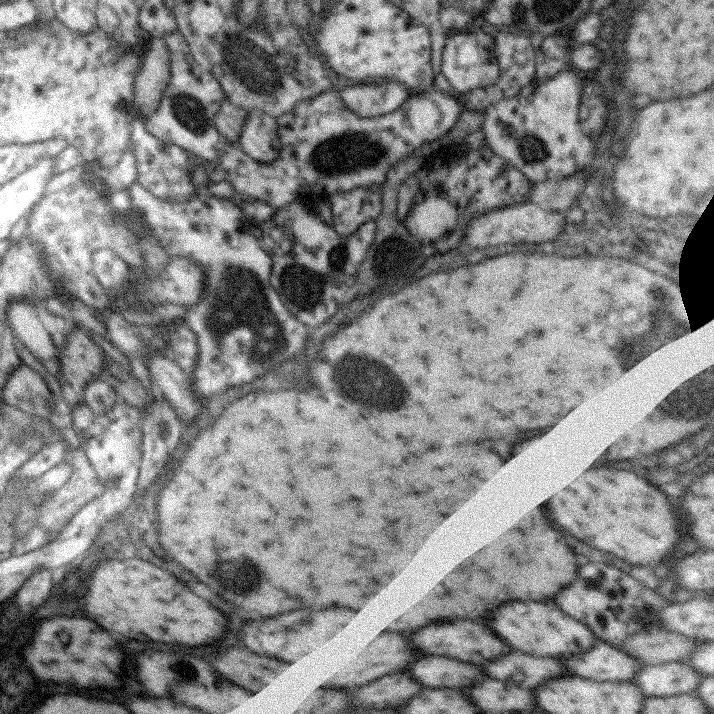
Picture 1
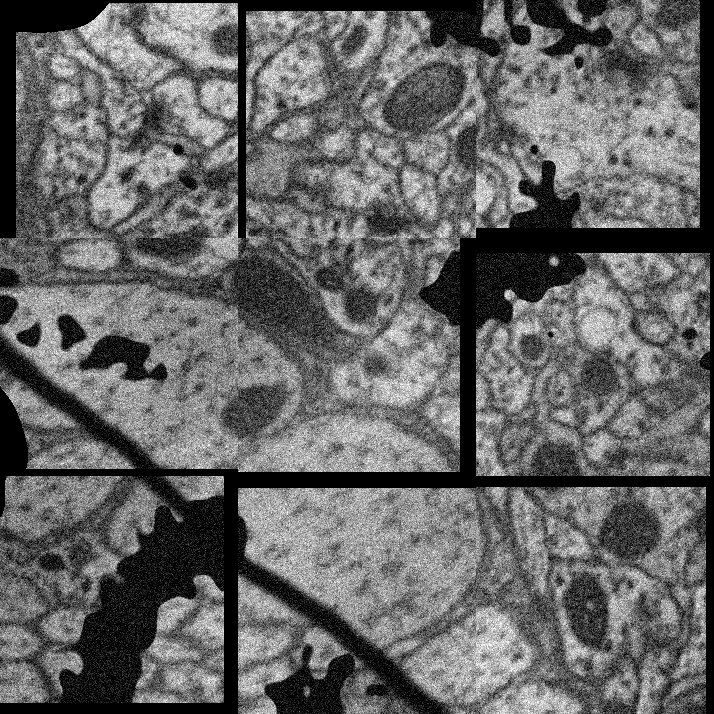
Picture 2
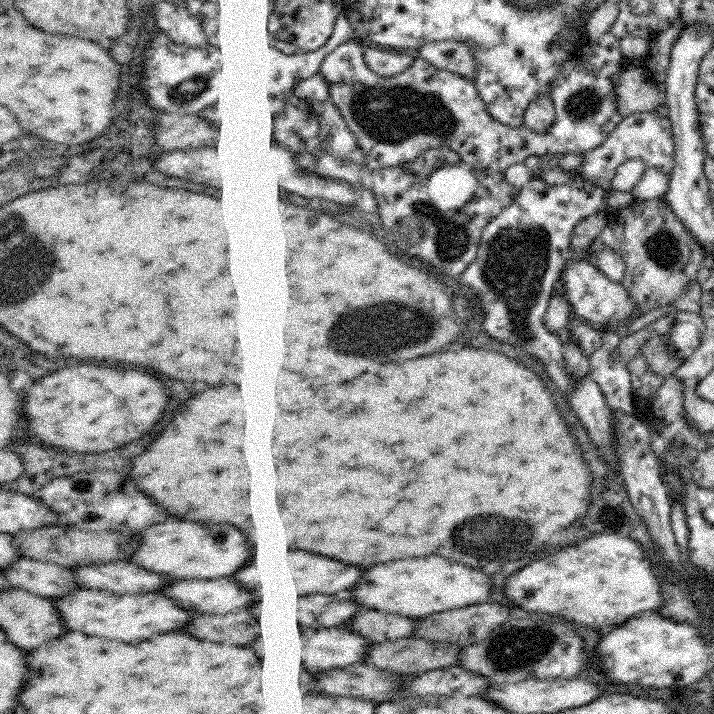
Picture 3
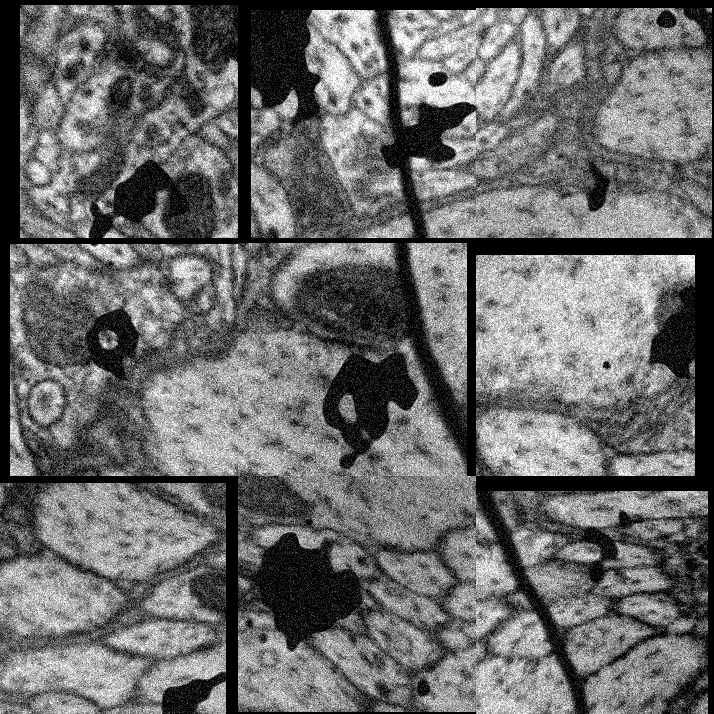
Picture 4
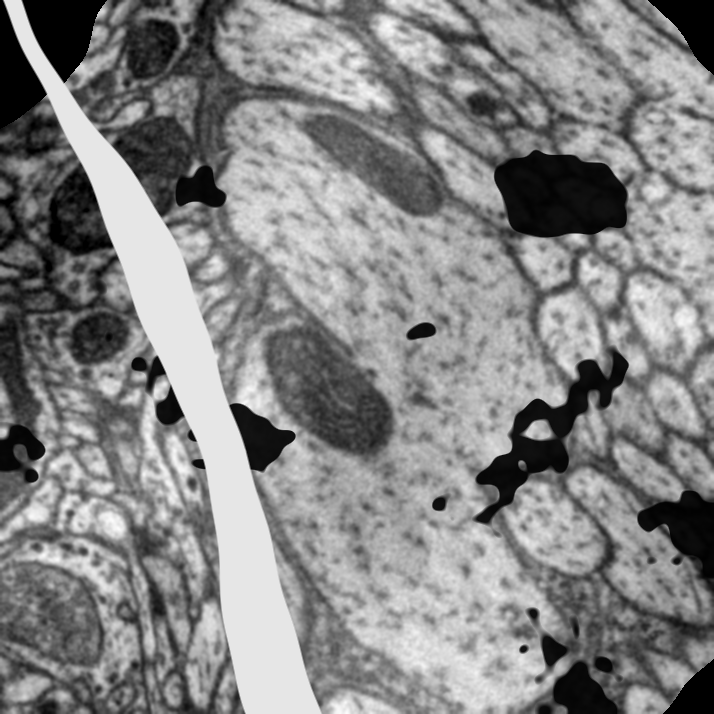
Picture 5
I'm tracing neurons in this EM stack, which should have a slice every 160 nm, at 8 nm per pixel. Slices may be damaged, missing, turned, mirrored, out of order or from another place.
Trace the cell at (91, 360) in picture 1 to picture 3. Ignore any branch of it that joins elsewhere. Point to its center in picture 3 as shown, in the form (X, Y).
(659, 358)

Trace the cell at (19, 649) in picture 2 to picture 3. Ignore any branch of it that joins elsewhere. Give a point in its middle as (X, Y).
(49, 580)

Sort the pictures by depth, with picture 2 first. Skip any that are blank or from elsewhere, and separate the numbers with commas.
2, 1, 3, 4, 5

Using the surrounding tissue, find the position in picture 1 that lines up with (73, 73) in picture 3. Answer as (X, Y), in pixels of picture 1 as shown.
(641, 144)

